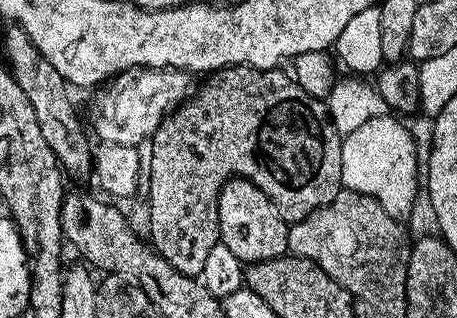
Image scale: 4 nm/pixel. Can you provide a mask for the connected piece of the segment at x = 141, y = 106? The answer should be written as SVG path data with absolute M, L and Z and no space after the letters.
M130 68L120 72L106 85L107 93L99 100L95 132L105 144L134 148L150 141L161 122L193 92L192 77L177 68Z

